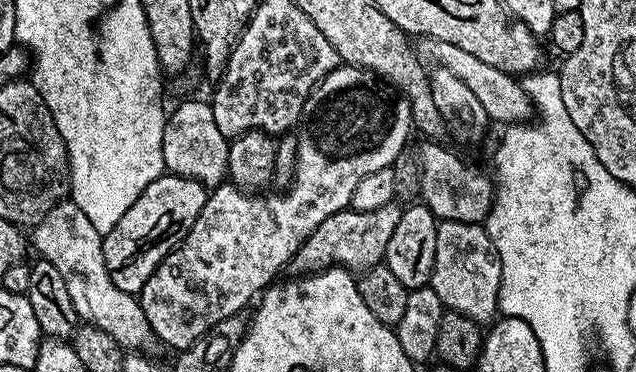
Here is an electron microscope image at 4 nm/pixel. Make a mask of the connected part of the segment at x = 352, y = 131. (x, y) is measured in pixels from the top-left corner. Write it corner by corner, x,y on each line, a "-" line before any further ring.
338,66
325,75
324,80
313,89
309,96
309,101
305,104
303,113
303,123
300,125
299,131
296,133
298,140
298,158
297,173
293,184
286,189
283,194
250,194
241,192
238,188
234,188
232,184
225,182
220,186
214,187
212,191
205,197
205,205
199,214
199,218
195,218
195,226
191,226
191,230
181,239
181,244
171,254
167,254
167,258
163,258
163,262
155,270
155,274
151,274
151,278
147,278
147,282
143,286
143,290
139,293
139,299
143,306
143,314
147,314
147,322
151,326
151,330
157,335
158,341
163,345
170,344
173,350
189,348
200,336
204,336
209,329
214,328
219,322
223,322
223,318
231,318
238,315
249,304
249,299
256,297
265,291
278,279
277,276
282,271
288,269
289,262
299,250
299,246
303,246
303,242
307,238
311,238
311,234
315,234
315,226
322,224
327,218
331,218
331,214
342,212
344,208
349,207
351,202
351,194
355,194
355,186
359,186
362,178
367,178
367,174
375,174
375,170
383,170
390,167
398,155
406,151
405,143
409,140
409,132
413,128
413,115
411,114
411,106
404,95
393,94
397,96
377,96
378,77
372,72
368,72
365,68
355,68
352,66

